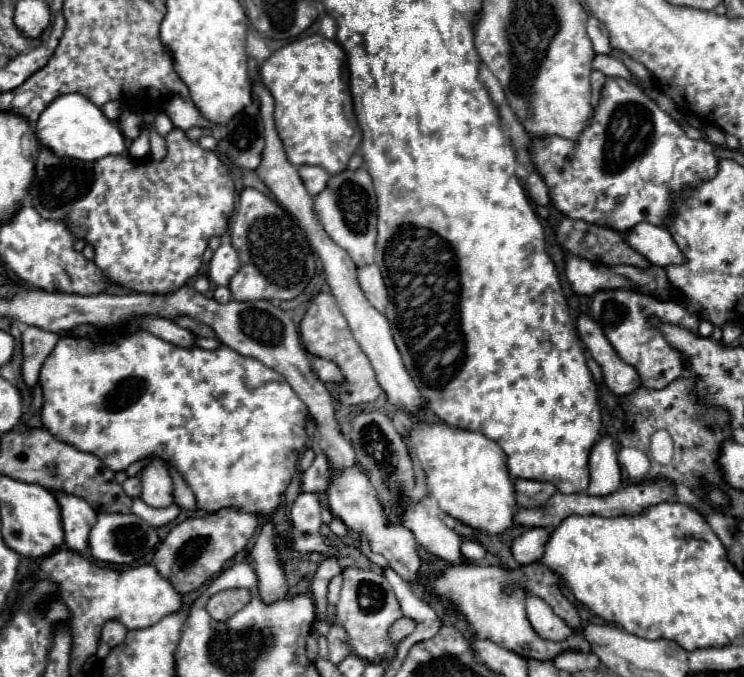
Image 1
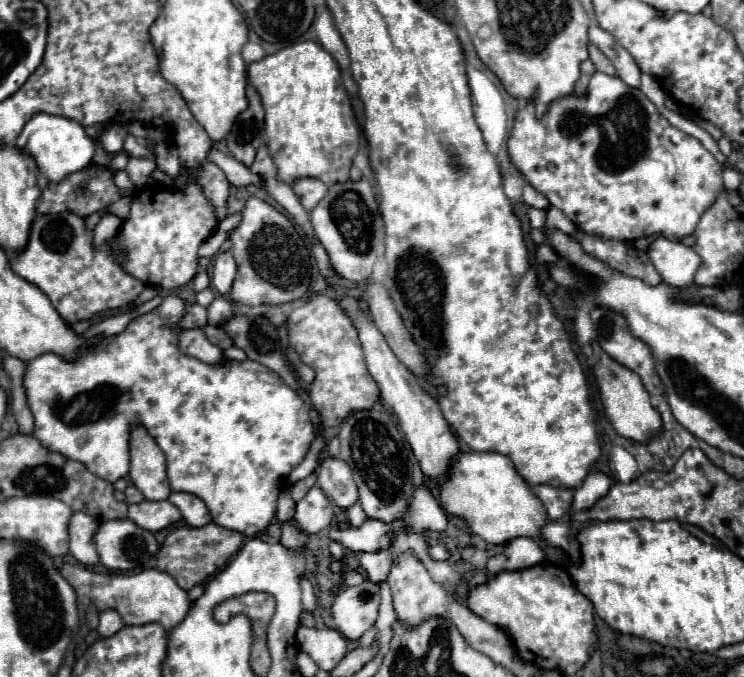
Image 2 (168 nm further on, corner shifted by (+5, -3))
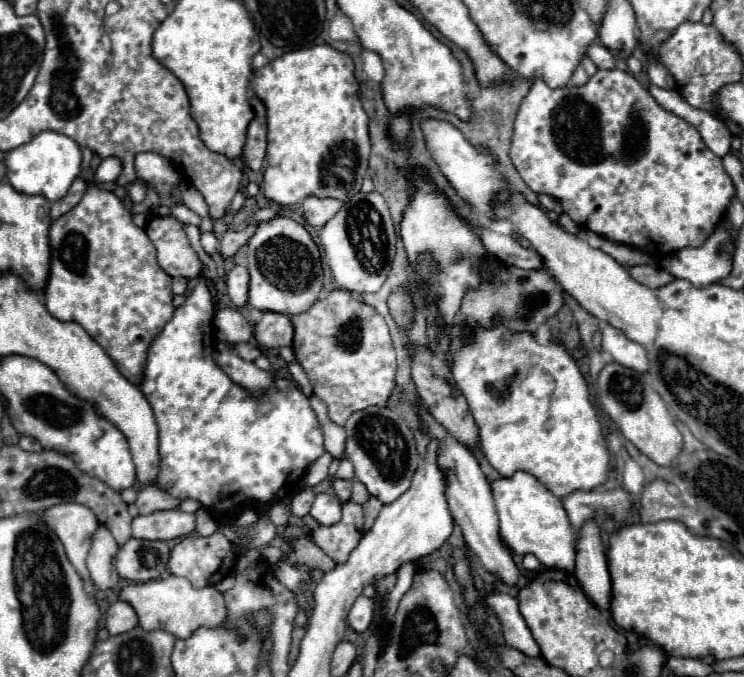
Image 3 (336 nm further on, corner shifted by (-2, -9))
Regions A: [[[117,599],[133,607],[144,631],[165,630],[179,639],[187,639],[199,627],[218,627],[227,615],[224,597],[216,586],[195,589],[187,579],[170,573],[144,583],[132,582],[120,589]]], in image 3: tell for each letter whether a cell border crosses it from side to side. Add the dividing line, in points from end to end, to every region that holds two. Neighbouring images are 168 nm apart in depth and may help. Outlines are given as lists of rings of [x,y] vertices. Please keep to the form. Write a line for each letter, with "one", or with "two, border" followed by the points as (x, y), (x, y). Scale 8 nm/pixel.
A: one

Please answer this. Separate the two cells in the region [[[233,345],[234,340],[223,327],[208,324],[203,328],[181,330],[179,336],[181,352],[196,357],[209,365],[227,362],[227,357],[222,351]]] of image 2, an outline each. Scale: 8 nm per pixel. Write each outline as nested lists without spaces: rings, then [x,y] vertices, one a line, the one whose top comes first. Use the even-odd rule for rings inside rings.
[[[205,325],[203,327],[204,334],[210,342],[222,349],[232,347],[234,345],[234,340],[229,336],[223,327],[215,327],[212,325]]]
[[[201,327],[181,330],[179,348],[186,355],[196,357],[196,359],[200,359],[200,361],[209,365],[217,365],[228,361],[222,352],[223,349],[212,344],[206,338],[204,330]]]

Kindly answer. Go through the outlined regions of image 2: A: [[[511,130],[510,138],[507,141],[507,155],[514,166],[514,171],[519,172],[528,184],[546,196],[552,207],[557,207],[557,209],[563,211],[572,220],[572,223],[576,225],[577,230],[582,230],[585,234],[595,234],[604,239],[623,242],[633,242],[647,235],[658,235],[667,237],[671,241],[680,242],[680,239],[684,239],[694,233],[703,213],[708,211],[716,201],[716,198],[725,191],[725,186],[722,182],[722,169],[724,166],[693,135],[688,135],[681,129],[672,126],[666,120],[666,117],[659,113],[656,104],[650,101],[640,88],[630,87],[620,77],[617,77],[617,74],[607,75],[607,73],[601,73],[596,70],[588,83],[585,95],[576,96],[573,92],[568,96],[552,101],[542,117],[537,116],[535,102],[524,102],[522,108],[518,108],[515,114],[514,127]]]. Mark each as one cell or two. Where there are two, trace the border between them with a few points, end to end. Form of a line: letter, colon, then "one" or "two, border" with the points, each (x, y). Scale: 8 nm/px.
A: one

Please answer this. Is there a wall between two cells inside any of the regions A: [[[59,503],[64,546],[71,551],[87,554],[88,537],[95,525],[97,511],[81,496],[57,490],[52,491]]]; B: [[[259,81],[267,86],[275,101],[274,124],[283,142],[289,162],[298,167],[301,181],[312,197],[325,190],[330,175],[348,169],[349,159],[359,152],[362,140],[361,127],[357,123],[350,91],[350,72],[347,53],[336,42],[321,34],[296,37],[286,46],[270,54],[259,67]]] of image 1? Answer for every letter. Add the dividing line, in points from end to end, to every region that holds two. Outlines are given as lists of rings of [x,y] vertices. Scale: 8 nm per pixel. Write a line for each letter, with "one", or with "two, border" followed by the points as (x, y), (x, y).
A: one
B: two, border (298, 167), (302, 164), (320, 165), (329, 175)

